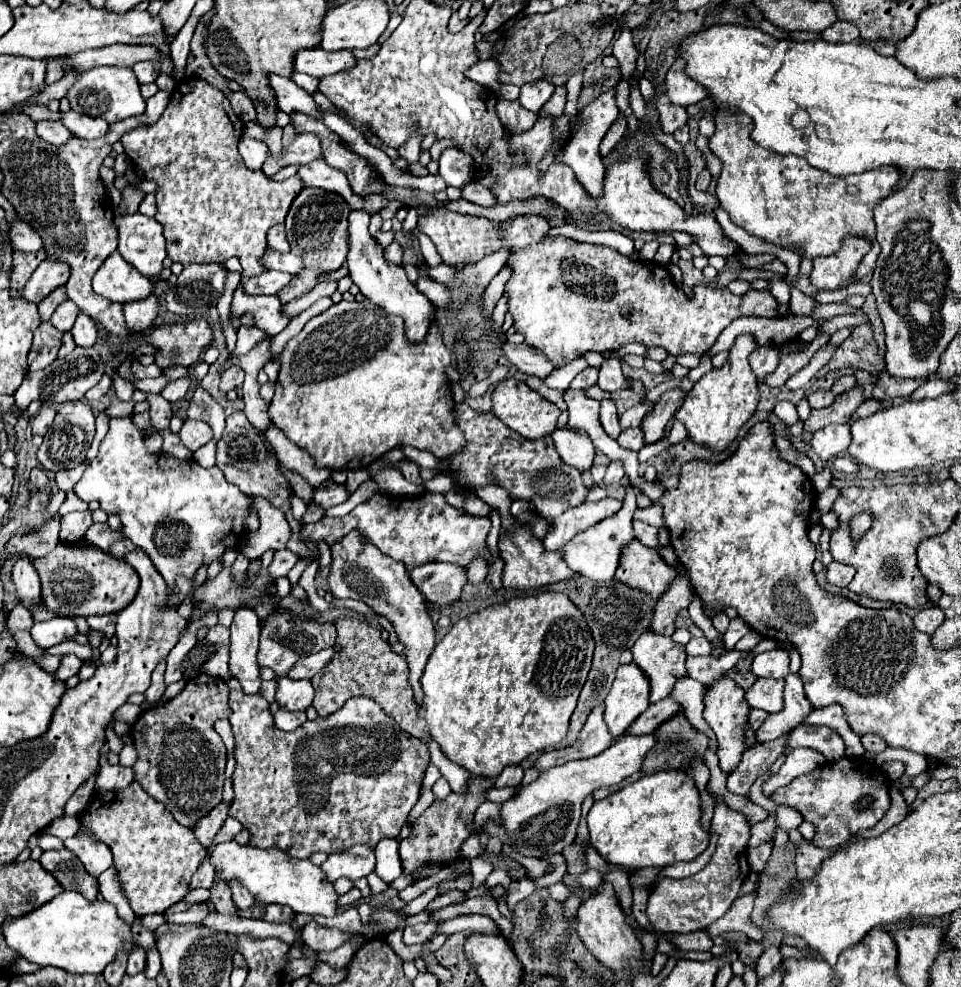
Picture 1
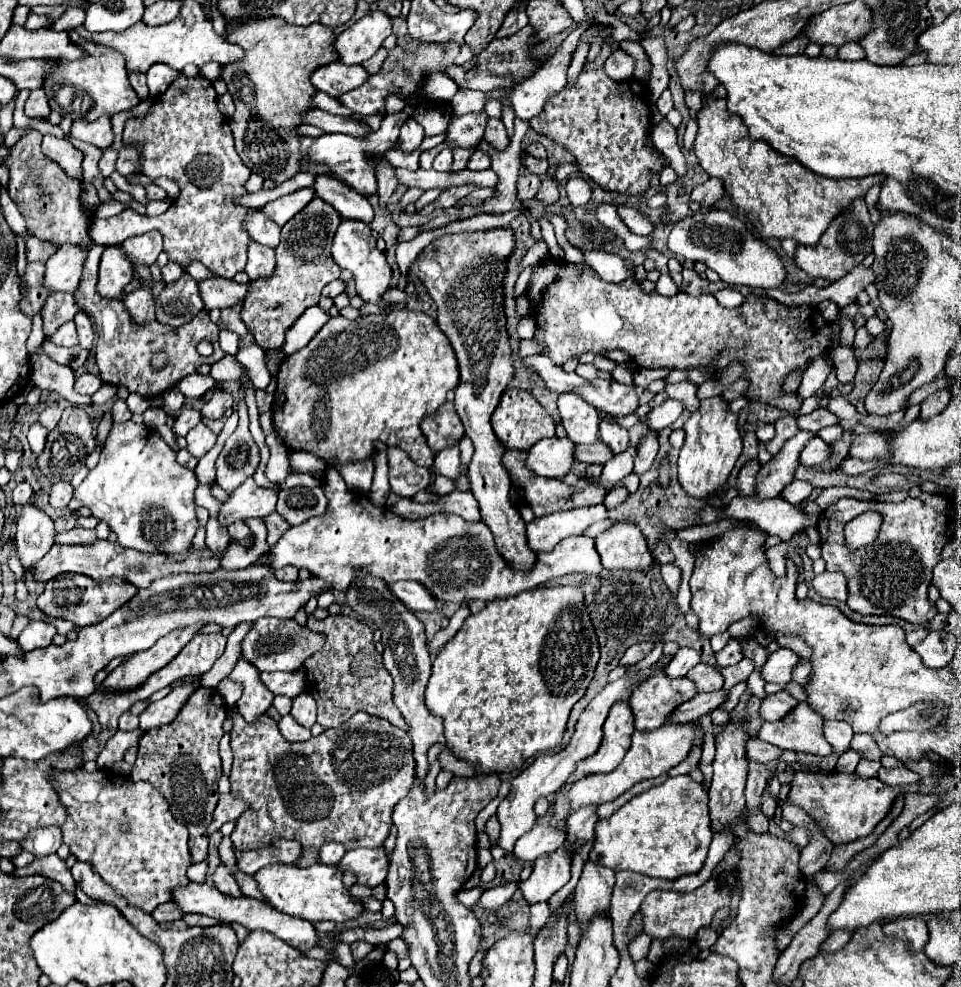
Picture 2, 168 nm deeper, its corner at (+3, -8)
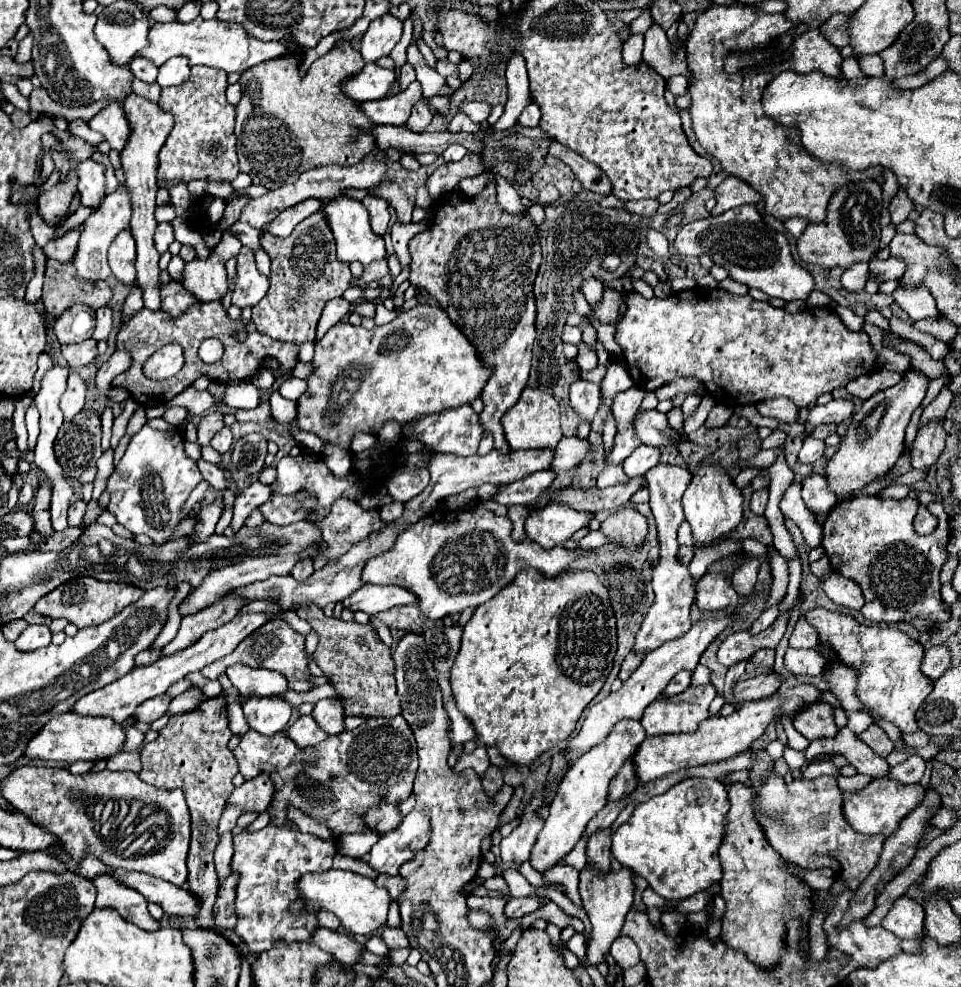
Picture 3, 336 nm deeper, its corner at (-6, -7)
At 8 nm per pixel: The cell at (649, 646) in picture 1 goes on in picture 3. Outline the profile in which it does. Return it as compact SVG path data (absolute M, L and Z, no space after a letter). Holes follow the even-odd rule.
M713 684L689 686L675 696L655 698L643 712L641 726L647 734L691 732L709 718L709 704L717 696Z

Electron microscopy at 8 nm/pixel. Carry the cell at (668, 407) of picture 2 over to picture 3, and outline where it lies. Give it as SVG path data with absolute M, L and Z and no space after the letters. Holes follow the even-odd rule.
M689 394L689 396L683 400L683 404L681 404L681 412L683 412L683 418L691 416L691 414L697 410L699 402L701 402L701 396L697 396L697 394Z

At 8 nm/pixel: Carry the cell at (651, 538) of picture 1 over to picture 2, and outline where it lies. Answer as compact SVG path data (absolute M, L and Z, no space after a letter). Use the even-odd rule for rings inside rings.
M662 541L654 545L652 555L654 555L654 559L658 559L660 563L674 563L674 555L672 555L670 547L668 547L666 543L662 543Z

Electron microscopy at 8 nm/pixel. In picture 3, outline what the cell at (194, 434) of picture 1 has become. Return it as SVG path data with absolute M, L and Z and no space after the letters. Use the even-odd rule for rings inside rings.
M227 426L223 430L219 430L211 440L211 448L215 448L221 454L225 454L231 448L231 444L233 444L233 434L231 434L231 430Z

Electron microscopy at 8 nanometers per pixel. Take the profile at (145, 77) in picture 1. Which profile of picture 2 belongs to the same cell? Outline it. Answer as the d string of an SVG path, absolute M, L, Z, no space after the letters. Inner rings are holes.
M152 65L150 69L148 69L148 87L150 87L150 95L152 97L158 97L158 95L162 95L168 87L170 87L170 83L174 81L174 79L178 79L180 77L180 73L182 71L178 71L178 69L172 69L172 67L166 67L166 65Z

